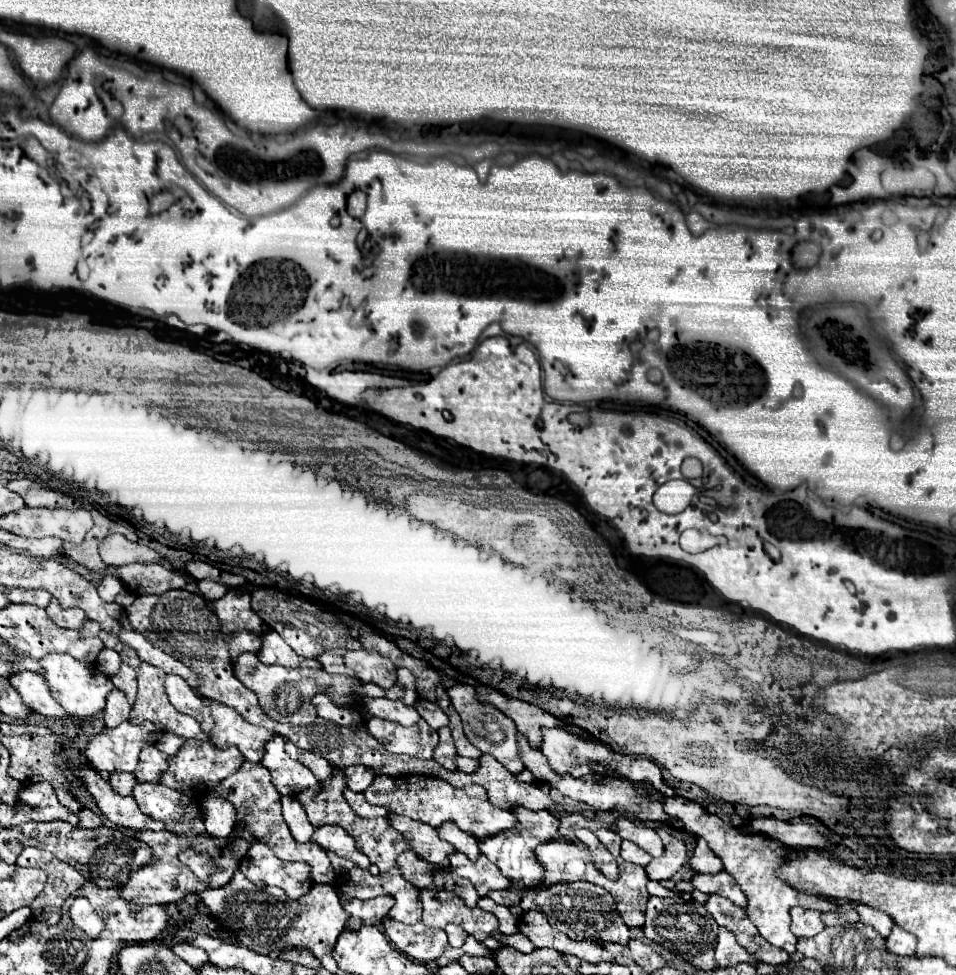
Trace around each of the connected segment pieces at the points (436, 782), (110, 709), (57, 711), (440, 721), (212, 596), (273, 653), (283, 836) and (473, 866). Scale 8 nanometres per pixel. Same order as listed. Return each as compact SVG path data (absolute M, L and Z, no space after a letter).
M377 776L373 784L363 792L369 804L377 804L387 808L393 814L405 814L413 820L425 822L429 826L439 828L445 822L455 822L463 832L471 834L477 840L487 840L499 832L511 830L519 824L515 812L503 810L489 802L483 786L465 786L455 788L447 780L433 776Z
M113 690L111 696L107 696L107 706L105 706L105 726L107 728L115 728L121 722L129 720L129 712L131 706L127 702L127 698L123 696L123 692Z
M19 672L19 674L9 676L9 680L15 686L15 690L23 696L23 700L27 700L27 704L31 704L31 708L35 708L37 714L45 714L45 716L53 716L53 718L67 716L63 706L51 696L51 690L41 674Z
M417 700L415 708L417 708L417 712L421 714L421 718L423 718L433 730L439 730L439 728L443 728L443 726L449 724L449 718L445 716L445 712L443 712L437 704L433 704L433 702Z
M199 580L197 582L197 590L201 596L205 596L207 600L219 600L225 596L225 592L229 590L227 586L219 584L219 582L213 582L213 580Z
M273 630L263 634L263 646L257 652L259 660L263 664L279 664L279 666L287 666L287 668L321 668L321 664L315 658L303 658L297 656L295 650Z
M245 762L235 774L231 774L229 778L223 780L223 784L219 784L219 794L227 800L231 800L235 804L235 808L239 808L239 820L237 824L247 824L251 828L251 832L255 832L255 838L263 844L267 844L277 858L283 858L283 860L295 860L295 862L307 862L311 864L311 878L317 882L317 884L333 884L335 882L335 876L337 872L333 870L327 854L323 848L319 848L319 844L315 842L307 842L307 844L299 844L285 820L283 820L283 814L281 814L281 796L277 792L277 788L271 784L271 776L267 772L267 768L263 764L251 764L251 762Z
M453 852L449 856L449 860L451 860L451 868L461 878L467 878L477 888L479 896L485 896L491 890L503 890L503 888L507 888L507 884L511 884L511 880L507 880L499 872L499 868L491 860L487 860L485 856L481 856L477 862L471 862L461 852Z

